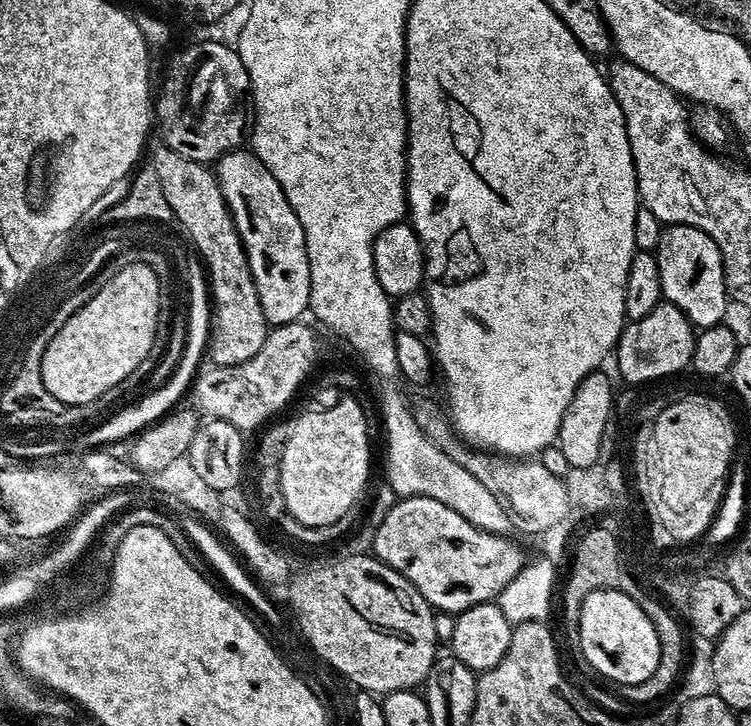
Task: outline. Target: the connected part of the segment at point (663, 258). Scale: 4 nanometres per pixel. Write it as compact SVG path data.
M691 226L680 227L669 227L663 233L658 249L660 277L664 283L664 300L673 304L675 308L681 308L697 329L719 328L725 323L724 315L728 312L728 304L730 305L728 271L724 268L724 255L719 246L702 230Z

